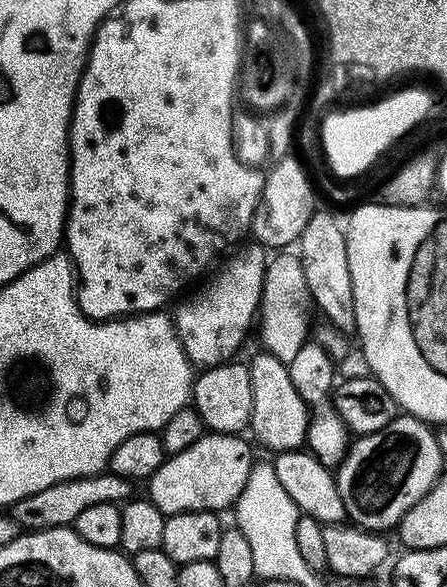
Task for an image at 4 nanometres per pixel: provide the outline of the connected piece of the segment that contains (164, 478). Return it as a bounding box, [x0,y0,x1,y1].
[146,432,253,515]

